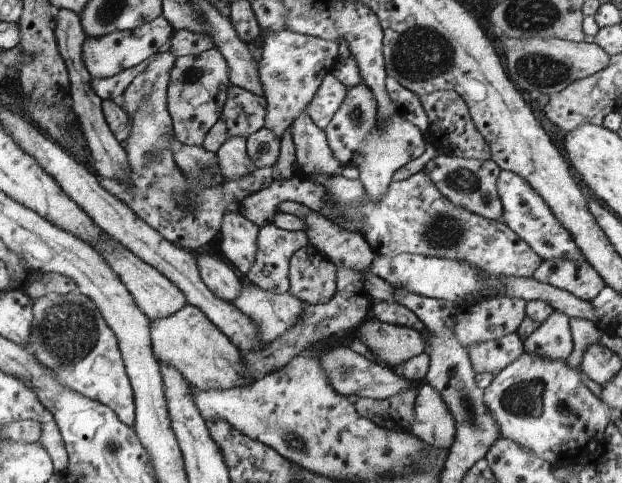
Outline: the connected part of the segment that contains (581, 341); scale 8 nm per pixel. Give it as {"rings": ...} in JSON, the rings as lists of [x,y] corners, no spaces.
{"rings":[[[568,317],[568,323],[572,332],[574,349],[565,361],[572,369],[579,369],[582,366],[585,349],[597,343],[602,332],[596,323],[584,318]]]}

